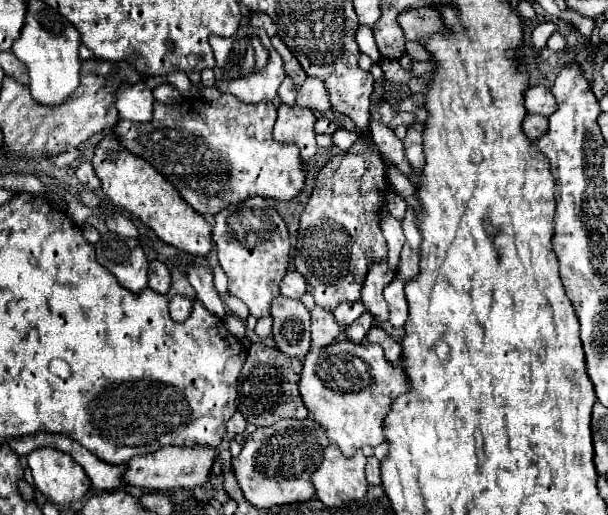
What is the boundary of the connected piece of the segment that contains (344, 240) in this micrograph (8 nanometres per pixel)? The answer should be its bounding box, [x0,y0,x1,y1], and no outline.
[293,140,387,310]

